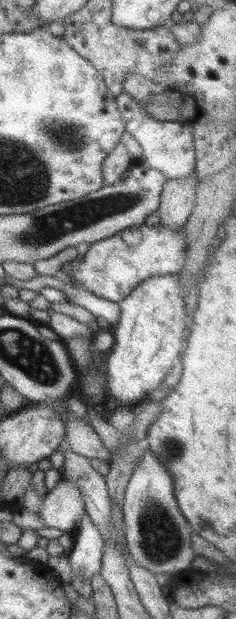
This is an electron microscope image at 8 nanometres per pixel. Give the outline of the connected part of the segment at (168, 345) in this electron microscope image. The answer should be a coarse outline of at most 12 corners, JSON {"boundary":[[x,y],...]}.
{"boundary":[[176,274],[118,302],[107,394],[137,406],[183,349]]}

